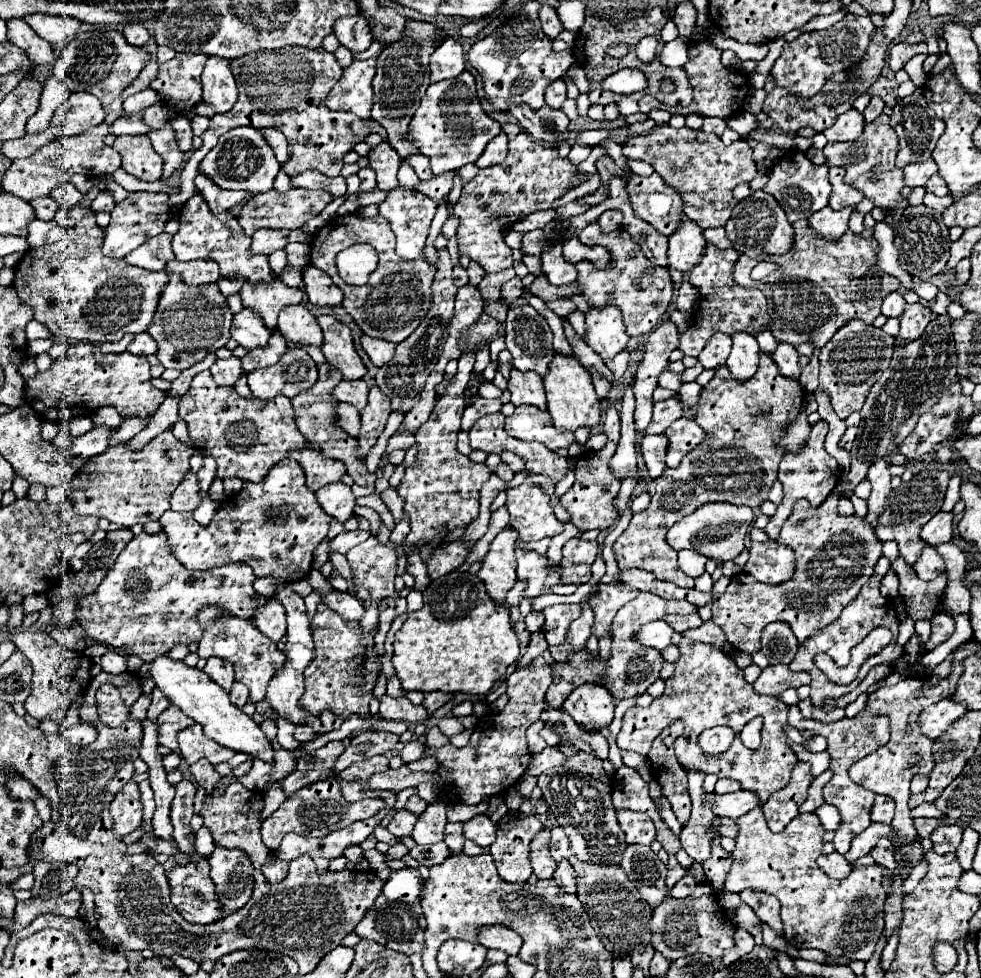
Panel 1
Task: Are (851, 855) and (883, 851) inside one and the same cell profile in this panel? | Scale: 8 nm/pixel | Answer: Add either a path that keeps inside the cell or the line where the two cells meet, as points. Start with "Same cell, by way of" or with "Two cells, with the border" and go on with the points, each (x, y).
Two cells, with the border (870, 853), (872, 851), (872, 848), (874, 848), (874, 846), (878, 843), (878, 840), (880, 840), (880, 838), (886, 837), (891, 839)

